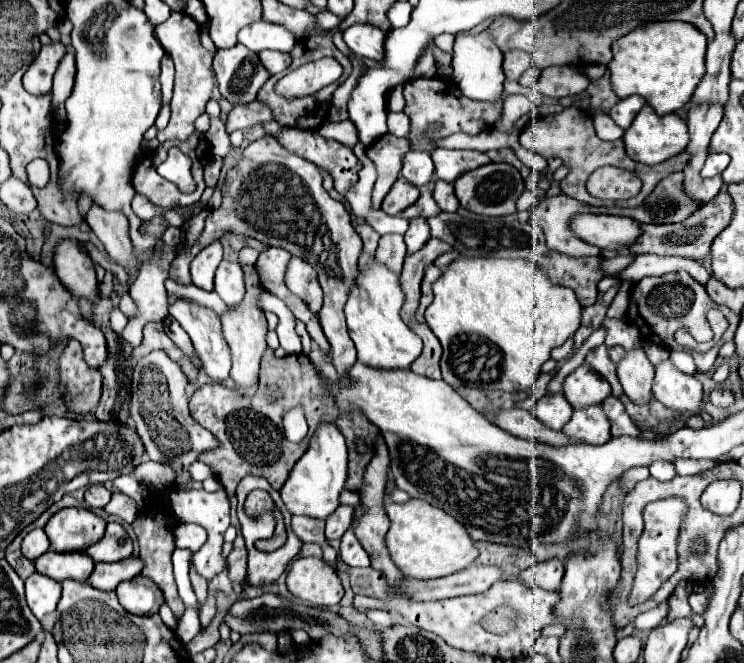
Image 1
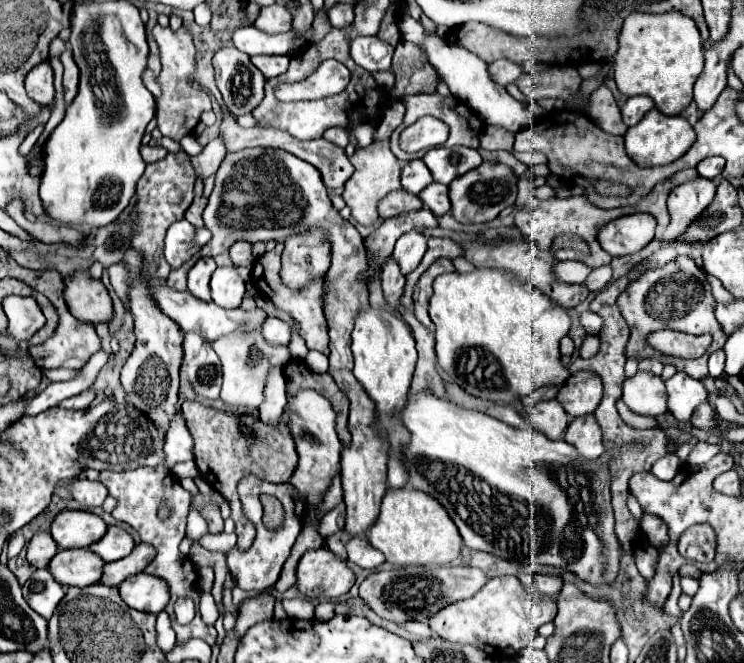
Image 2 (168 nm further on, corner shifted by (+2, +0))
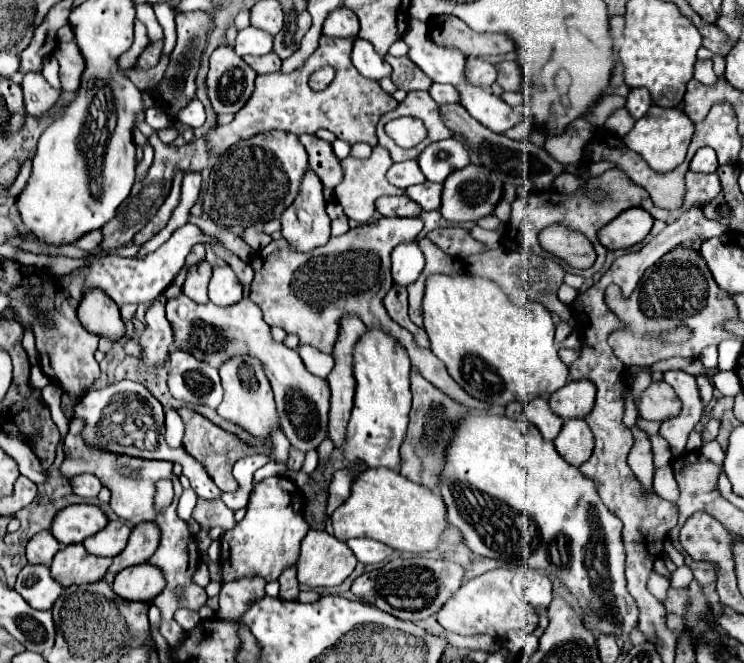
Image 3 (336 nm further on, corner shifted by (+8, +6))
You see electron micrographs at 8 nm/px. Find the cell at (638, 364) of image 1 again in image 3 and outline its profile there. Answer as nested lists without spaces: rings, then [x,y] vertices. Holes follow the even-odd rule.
[[[652,381],[646,391],[638,397],[638,415],[650,421],[664,421],[672,419],[680,411],[680,399],[676,397],[674,389],[664,381]]]

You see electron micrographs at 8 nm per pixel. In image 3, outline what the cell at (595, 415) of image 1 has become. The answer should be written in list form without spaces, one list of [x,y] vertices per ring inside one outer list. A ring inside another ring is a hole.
[[[568,419],[554,439],[556,451],[572,465],[582,465],[594,449],[594,435],[584,419]]]

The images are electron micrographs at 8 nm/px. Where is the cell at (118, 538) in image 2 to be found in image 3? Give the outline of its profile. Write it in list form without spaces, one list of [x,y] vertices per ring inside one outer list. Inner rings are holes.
[[[110,521],[102,531],[84,539],[84,547],[92,555],[100,557],[116,557],[130,537],[130,527],[122,521]]]

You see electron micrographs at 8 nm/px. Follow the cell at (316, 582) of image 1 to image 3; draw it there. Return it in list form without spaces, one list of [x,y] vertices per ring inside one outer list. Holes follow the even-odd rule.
[[[308,531],[298,557],[298,581],[312,589],[340,585],[356,567],[346,543],[326,531]]]

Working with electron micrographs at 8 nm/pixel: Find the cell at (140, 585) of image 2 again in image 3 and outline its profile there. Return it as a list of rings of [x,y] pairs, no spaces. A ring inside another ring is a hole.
[[[142,563],[140,567],[128,567],[120,571],[112,583],[112,589],[118,597],[126,601],[152,601],[162,589],[166,581],[158,567]]]

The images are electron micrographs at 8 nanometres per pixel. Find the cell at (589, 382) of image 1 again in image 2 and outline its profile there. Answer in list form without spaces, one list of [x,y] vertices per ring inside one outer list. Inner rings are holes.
[[[580,371],[570,375],[570,379],[560,387],[556,399],[570,417],[594,413],[602,399],[602,381],[596,373]]]

